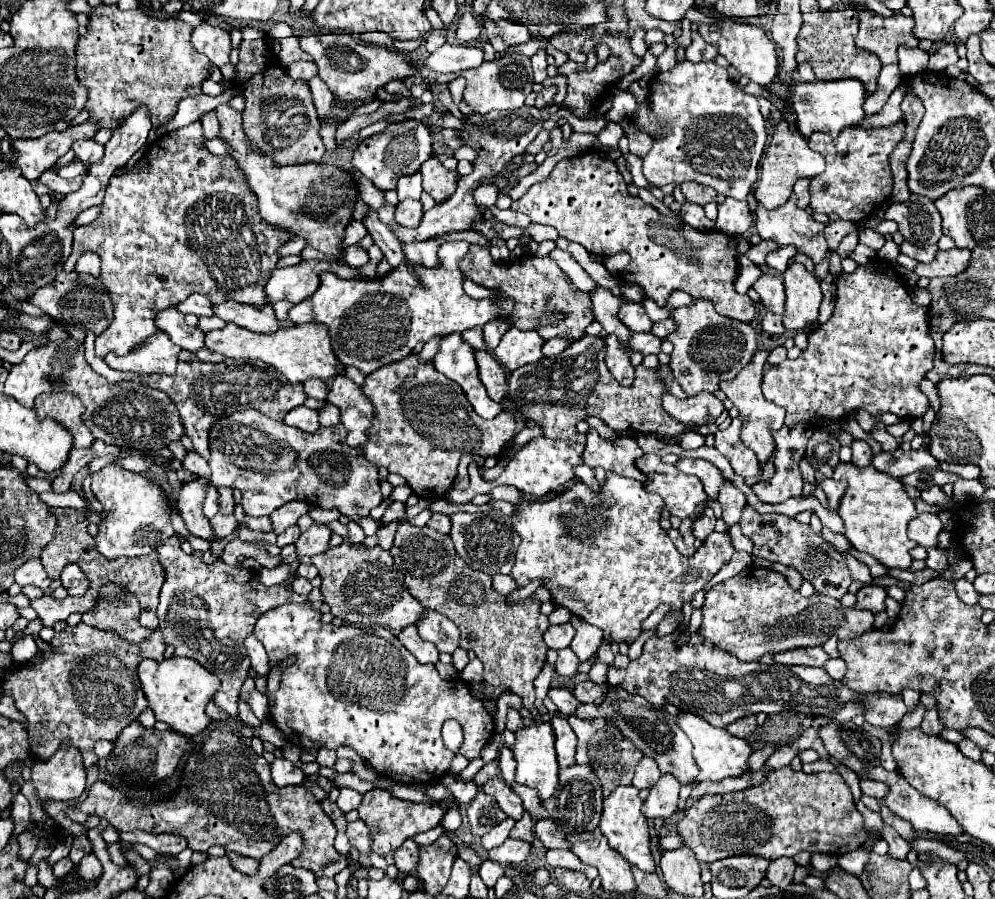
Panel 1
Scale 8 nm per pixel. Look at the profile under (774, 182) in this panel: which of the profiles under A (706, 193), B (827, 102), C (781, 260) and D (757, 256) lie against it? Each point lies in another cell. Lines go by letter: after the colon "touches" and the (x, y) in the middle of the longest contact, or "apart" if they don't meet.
A: apart
B: touches (800, 132)
C: apart
D: apart

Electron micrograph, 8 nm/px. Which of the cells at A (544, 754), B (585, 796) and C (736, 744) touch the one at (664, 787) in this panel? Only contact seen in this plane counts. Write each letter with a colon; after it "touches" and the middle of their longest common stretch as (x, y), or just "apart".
A: apart
B: apart
C: touches (678, 799)

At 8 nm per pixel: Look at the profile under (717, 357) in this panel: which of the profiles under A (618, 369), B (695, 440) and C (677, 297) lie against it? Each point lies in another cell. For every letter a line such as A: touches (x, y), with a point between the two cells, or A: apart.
A: apart
B: apart
C: touches (685, 305)

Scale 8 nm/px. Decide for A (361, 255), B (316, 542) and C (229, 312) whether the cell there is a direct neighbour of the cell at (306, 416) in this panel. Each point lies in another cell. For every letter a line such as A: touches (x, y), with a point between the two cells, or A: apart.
A: apart
B: apart
C: apart

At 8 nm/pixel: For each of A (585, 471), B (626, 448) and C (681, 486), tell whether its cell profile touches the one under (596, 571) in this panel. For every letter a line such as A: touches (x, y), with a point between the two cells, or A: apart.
A: touches (588, 485)
B: touches (624, 476)
C: touches (644, 488)

